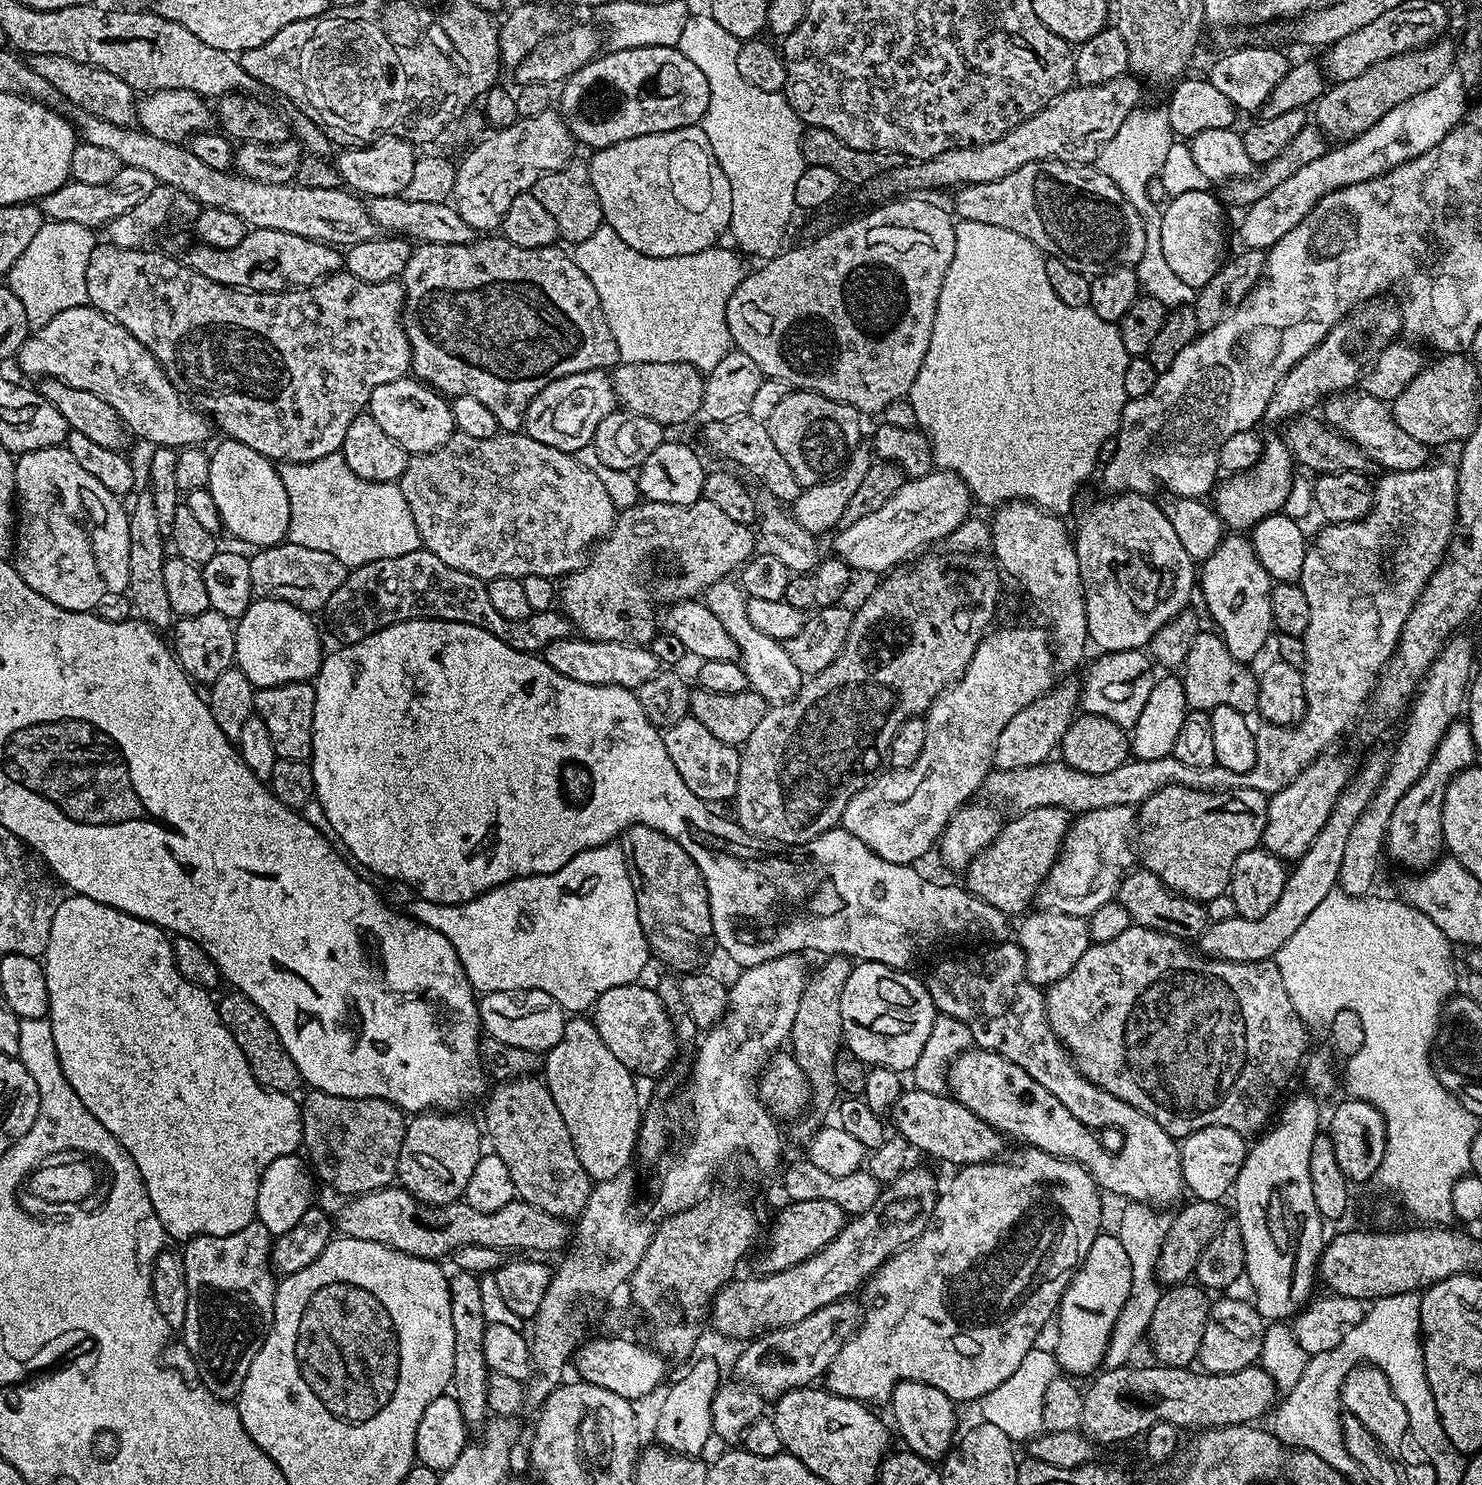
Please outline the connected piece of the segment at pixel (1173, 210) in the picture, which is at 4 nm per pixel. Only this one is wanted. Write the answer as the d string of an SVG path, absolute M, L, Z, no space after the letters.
M1209 189L1191 191L1173 196L1161 211L1162 226L1159 241L1162 242L1164 259L1174 274L1180 276L1185 284L1199 290L1217 273L1226 258L1226 208L1220 198Z

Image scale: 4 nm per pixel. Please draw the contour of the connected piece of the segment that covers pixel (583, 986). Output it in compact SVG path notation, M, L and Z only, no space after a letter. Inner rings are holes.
M616 842L591 848L570 858L562 870L511 880L465 904L439 904L419 898L413 901L406 908L407 915L430 926L430 930L438 930L438 934L454 946L462 962L462 970L466 970L466 978L480 994L542 990L562 1005L565 1013L584 1014L598 997L606 994L606 990L637 983L650 961L648 939L638 918L632 873L628 859Z

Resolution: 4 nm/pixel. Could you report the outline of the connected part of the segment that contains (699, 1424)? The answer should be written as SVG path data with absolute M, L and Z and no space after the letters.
M710 1357L691 1361L692 1369L669 1390L660 1404L660 1413L656 1416L656 1440L659 1447L676 1452L679 1456L699 1457L700 1451L713 1439L712 1403L716 1389L722 1383L720 1364Z

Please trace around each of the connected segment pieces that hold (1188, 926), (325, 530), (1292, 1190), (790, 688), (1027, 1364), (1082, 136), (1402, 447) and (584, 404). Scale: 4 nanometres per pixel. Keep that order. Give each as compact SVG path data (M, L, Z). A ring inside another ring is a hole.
M1143 866L1133 867L1129 871L1124 881L1116 887L1114 898L1126 906L1126 910L1130 910L1130 918L1135 927L1165 932L1185 942L1199 941L1200 935L1210 923L1208 912L1204 909L1207 907L1201 901L1191 900L1170 890L1149 868Z
M340 452L305 464L284 462L279 469L282 486L286 486L286 498L290 498L287 543L310 546L310 550L326 550L326 554L334 554L349 570L378 558L398 558L398 554L410 554L422 546L418 526L414 526L410 506L406 506L406 498L402 498L399 483L383 484L358 478L358 474L346 466Z
M1303 1095L1285 1103L1271 1127L1257 1139L1261 1140L1249 1147L1234 1185L1234 1223L1242 1230L1246 1250L1244 1276L1265 1322L1288 1322L1304 1311L1313 1299L1312 1287L1318 1284L1320 1255L1326 1243L1326 1224L1314 1206L1310 1186L1310 1146L1321 1131L1322 1116L1320 1120L1319 1103L1311 1095Z
M725 578L707 589L704 593L704 601L707 607L721 619L723 628L739 646L739 661L747 676L749 687L762 694L764 700L771 705L791 701L800 692L804 677L798 670L798 666L791 661L790 654L786 653L783 643L758 630L750 622L747 597L743 589L733 579Z
M1037 1346L1022 1358L1018 1370L1002 1382L1002 1386L997 1386L995 1390L990 1390L978 1402L978 1408L982 1415L982 1420L991 1425L998 1426L999 1429L1009 1436L1014 1442L1027 1442L1040 1435L1044 1431L1042 1426L1042 1397L1046 1394L1046 1386L1057 1379L1058 1365L1055 1355L1048 1352L1043 1346Z
M1125 74L1098 86L1075 85L1002 138L984 145L943 151L934 159L905 164L890 174L890 180L902 192L922 192L924 188L957 188L997 181L1027 162L1058 160L1067 164L1091 165L1106 142L1118 134L1129 114L1139 107L1142 92L1139 83L1141 81L1135 75Z
M1345 390L1333 393L1325 399L1322 409L1323 417L1335 430L1348 436L1355 444L1376 463L1381 469L1391 472L1405 472L1418 470L1427 465L1432 456L1429 445L1407 435L1396 422L1394 422L1391 407L1380 399L1358 390Z
M595 368L582 374L570 374L550 382L550 386L534 397L524 412L522 432L534 438L534 442L543 442L545 446L554 446L554 450L574 454L591 445L598 422L617 408L612 378L607 371Z

